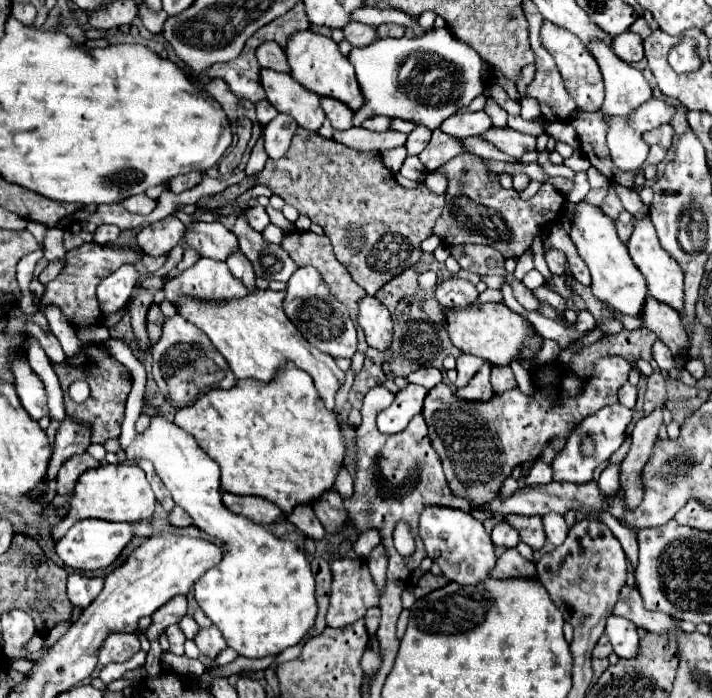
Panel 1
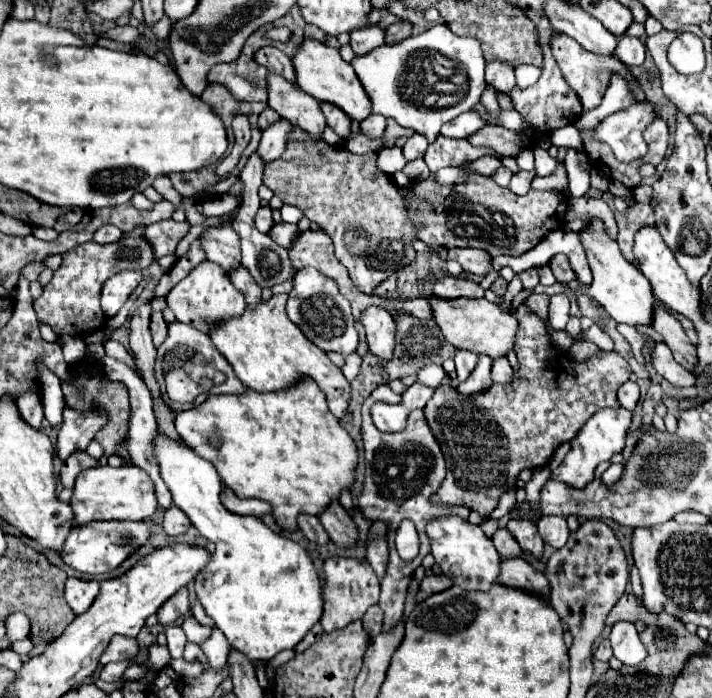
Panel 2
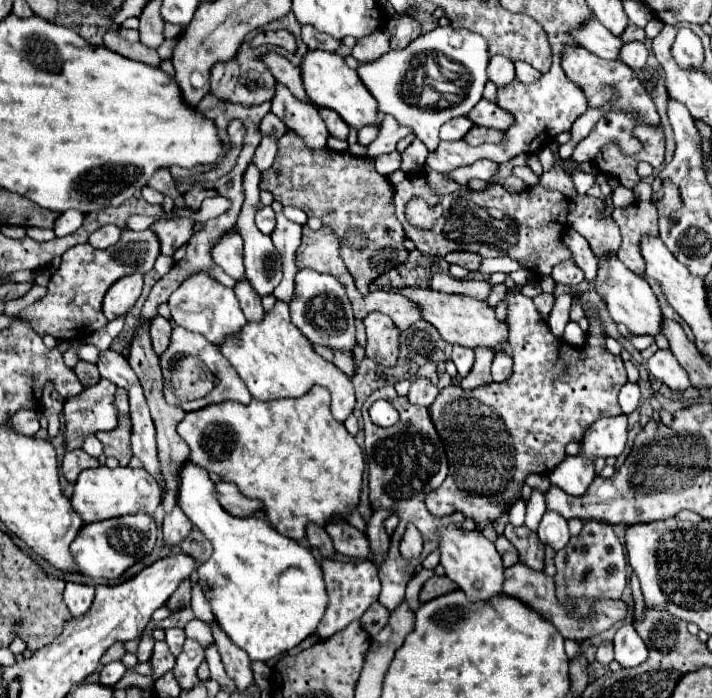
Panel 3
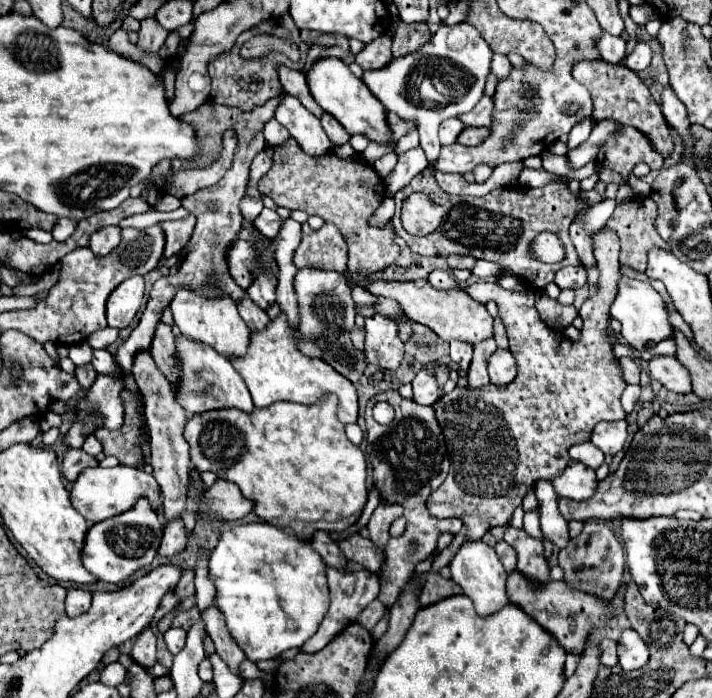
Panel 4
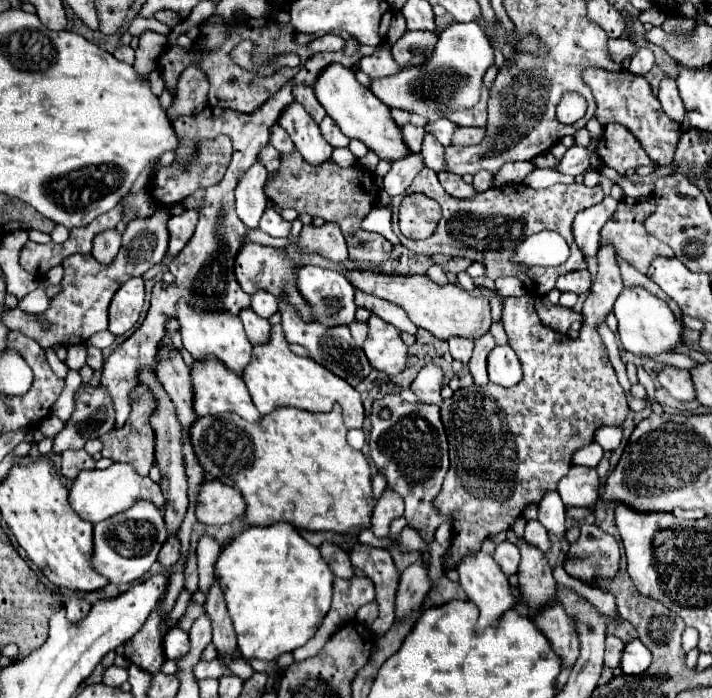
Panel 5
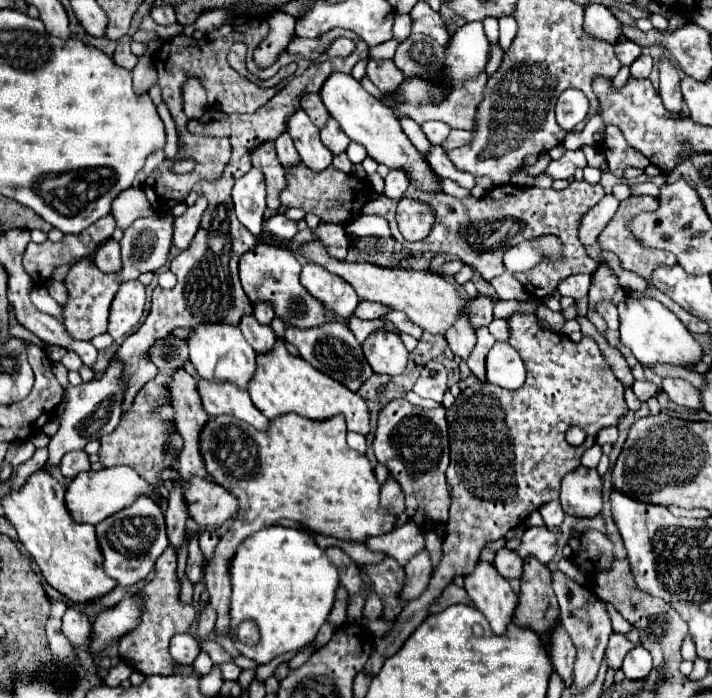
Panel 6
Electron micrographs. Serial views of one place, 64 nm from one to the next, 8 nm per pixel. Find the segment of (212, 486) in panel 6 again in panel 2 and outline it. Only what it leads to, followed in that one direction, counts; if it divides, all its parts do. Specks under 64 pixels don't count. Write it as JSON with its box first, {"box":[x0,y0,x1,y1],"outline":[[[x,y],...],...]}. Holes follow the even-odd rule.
{"box":[220,488,272,518],"outline":[[[224,488],[222,494],[220,494],[220,500],[222,504],[234,512],[234,514],[242,514],[242,516],[256,516],[256,518],[262,518],[266,514],[272,514],[272,506],[264,500],[258,500],[258,498],[238,498],[232,490]]]}

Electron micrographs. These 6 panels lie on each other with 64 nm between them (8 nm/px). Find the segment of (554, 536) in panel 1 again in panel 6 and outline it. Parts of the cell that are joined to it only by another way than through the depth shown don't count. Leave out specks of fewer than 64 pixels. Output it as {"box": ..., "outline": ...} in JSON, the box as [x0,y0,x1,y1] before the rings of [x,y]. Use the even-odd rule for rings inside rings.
{"box":[540,498,564,528],"outline":[[[554,498],[552,502],[546,502],[544,506],[540,506],[540,514],[542,514],[544,524],[548,528],[558,528],[562,524],[562,520],[564,520],[564,510],[562,510],[558,498]]]}

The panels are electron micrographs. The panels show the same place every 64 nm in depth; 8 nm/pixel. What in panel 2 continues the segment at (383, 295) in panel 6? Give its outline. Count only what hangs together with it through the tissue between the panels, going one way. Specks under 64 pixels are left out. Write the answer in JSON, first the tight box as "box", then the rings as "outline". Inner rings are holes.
{"box":[430,296,518,360],"outline":[[[430,296],[434,320],[442,328],[444,338],[458,350],[470,350],[474,354],[486,354],[492,360],[506,358],[510,350],[514,350],[514,336],[518,330],[516,316],[512,312],[502,310],[498,304],[492,304],[484,298],[480,300],[442,300],[436,296]]]}

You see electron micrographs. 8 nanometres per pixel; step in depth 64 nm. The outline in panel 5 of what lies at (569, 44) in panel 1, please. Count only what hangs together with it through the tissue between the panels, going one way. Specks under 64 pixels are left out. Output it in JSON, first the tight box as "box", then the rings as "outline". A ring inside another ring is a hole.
{"box":[582,68,680,166],"outline":[[[588,68],[588,70],[582,70],[582,78],[584,78],[584,84],[592,90],[592,94],[596,98],[596,104],[598,104],[596,118],[602,126],[606,126],[610,122],[618,122],[618,124],[626,126],[644,146],[648,156],[652,156],[652,160],[656,160],[660,166],[666,166],[674,160],[680,126],[662,112],[660,100],[652,94],[652,88],[644,76],[630,74],[628,70],[612,72],[612,70]]]}

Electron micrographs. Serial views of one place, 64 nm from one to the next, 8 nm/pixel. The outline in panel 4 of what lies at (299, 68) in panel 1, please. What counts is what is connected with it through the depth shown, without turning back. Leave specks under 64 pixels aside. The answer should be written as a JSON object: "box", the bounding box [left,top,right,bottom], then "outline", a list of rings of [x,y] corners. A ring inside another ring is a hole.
{"box":[306,58,390,142],"outline":[[[322,58],[316,60],[306,70],[306,82],[310,88],[312,98],[322,106],[324,112],[330,112],[346,130],[348,134],[366,134],[370,140],[376,142],[388,142],[390,130],[384,118],[384,106],[376,96],[370,94],[370,90],[364,86],[364,82],[350,72],[350,68],[338,60],[338,58]]]}

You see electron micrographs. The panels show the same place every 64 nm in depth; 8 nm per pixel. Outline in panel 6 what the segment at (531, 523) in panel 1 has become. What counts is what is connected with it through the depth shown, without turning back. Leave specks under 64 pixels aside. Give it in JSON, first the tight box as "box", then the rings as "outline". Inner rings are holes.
{"box":[514,558,560,636],"outline":[[[528,558],[528,562],[524,562],[520,578],[514,622],[518,626],[532,628],[540,636],[546,636],[558,618],[560,608],[552,590],[552,572],[548,566],[540,566],[536,558]]]}

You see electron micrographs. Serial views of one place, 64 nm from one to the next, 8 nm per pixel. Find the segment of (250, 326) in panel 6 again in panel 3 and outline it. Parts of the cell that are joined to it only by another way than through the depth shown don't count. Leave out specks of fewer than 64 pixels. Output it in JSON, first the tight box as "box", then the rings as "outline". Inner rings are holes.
{"box":[234,278,264,320],"outline":[[[242,278],[240,282],[236,282],[234,292],[240,300],[240,306],[246,314],[246,320],[260,320],[262,314],[264,314],[264,308],[260,304],[260,296],[256,294],[256,290],[252,290],[248,278]]]}

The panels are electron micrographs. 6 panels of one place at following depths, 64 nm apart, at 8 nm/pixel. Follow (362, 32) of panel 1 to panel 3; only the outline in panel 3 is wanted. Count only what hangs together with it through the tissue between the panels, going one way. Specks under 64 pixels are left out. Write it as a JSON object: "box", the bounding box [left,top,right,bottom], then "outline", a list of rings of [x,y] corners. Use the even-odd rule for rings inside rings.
{"box":[352,28,390,62],"outline":[[[386,28],[374,30],[372,34],[368,34],[368,38],[358,38],[356,40],[356,46],[352,48],[352,56],[358,62],[374,60],[374,58],[382,56],[384,52],[388,52],[388,48],[390,48],[388,40],[390,40],[390,32]]]}

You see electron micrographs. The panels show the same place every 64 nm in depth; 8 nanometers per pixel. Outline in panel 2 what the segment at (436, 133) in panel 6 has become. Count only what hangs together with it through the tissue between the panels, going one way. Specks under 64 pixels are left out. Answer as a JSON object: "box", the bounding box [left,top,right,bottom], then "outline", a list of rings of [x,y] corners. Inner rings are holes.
{"box":[440,110,488,138],"outline":[[[468,110],[468,114],[460,114],[458,118],[452,118],[452,122],[446,122],[440,130],[442,136],[448,138],[468,138],[472,136],[476,130],[484,128],[488,122],[482,120],[482,116],[474,110]]]}

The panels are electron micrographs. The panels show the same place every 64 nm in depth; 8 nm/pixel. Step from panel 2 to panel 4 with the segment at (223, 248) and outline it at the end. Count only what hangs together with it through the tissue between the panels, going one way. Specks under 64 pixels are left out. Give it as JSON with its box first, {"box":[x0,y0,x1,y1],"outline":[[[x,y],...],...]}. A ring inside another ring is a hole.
{"box":[228,240,254,290],"outline":[[[246,240],[232,242],[232,250],[228,250],[228,270],[232,278],[246,290],[252,282],[252,266],[254,266],[254,250]]]}

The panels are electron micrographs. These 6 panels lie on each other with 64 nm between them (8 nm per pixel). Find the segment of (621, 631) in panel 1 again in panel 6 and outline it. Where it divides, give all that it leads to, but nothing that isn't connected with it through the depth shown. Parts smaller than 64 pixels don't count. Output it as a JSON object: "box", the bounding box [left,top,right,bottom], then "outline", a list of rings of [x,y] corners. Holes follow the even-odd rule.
{"box":[622,646,652,680],"outline":[[[636,646],[632,648],[622,664],[622,670],[626,674],[626,678],[630,680],[640,680],[646,678],[648,672],[652,670],[652,656],[644,646]]]}

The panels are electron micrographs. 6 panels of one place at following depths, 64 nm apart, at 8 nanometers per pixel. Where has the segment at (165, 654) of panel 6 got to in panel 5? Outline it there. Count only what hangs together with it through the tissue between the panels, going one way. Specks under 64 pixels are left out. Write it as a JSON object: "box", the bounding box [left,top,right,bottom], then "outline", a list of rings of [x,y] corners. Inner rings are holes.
{"box":[126,534,180,674],"outline":[[[168,534],[166,542],[164,542],[164,548],[162,548],[160,554],[158,554],[158,560],[160,560],[164,566],[170,566],[170,564],[174,564],[178,558],[180,558],[180,538],[178,538],[178,534]],[[154,610],[146,624],[140,628],[136,636],[132,636],[126,644],[126,658],[136,664],[142,670],[148,670],[152,674],[160,672],[164,658],[164,648],[162,648],[162,636],[160,636],[160,624],[162,616]]]}

